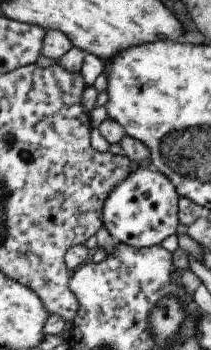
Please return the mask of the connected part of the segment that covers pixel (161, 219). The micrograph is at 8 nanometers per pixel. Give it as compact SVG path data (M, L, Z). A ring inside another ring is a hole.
M149 163L141 164L131 171L125 180L110 190L104 200L102 221L109 234L117 242L140 249L160 245L165 238L177 234L180 218L178 217L178 190L173 183Z

